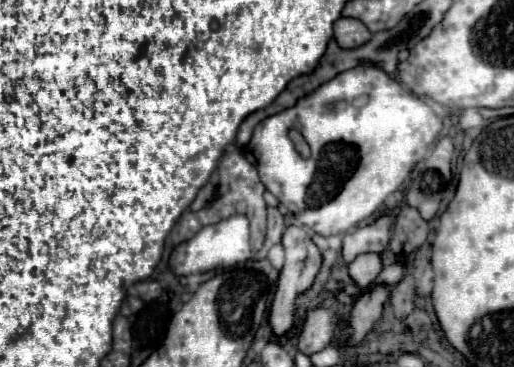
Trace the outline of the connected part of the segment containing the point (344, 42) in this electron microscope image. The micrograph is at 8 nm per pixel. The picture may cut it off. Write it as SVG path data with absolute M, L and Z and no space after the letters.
M339 18L335 22L335 42L341 48L347 48L347 50L349 48L359 48L369 38L371 38L371 34L367 32L367 28L355 18Z

